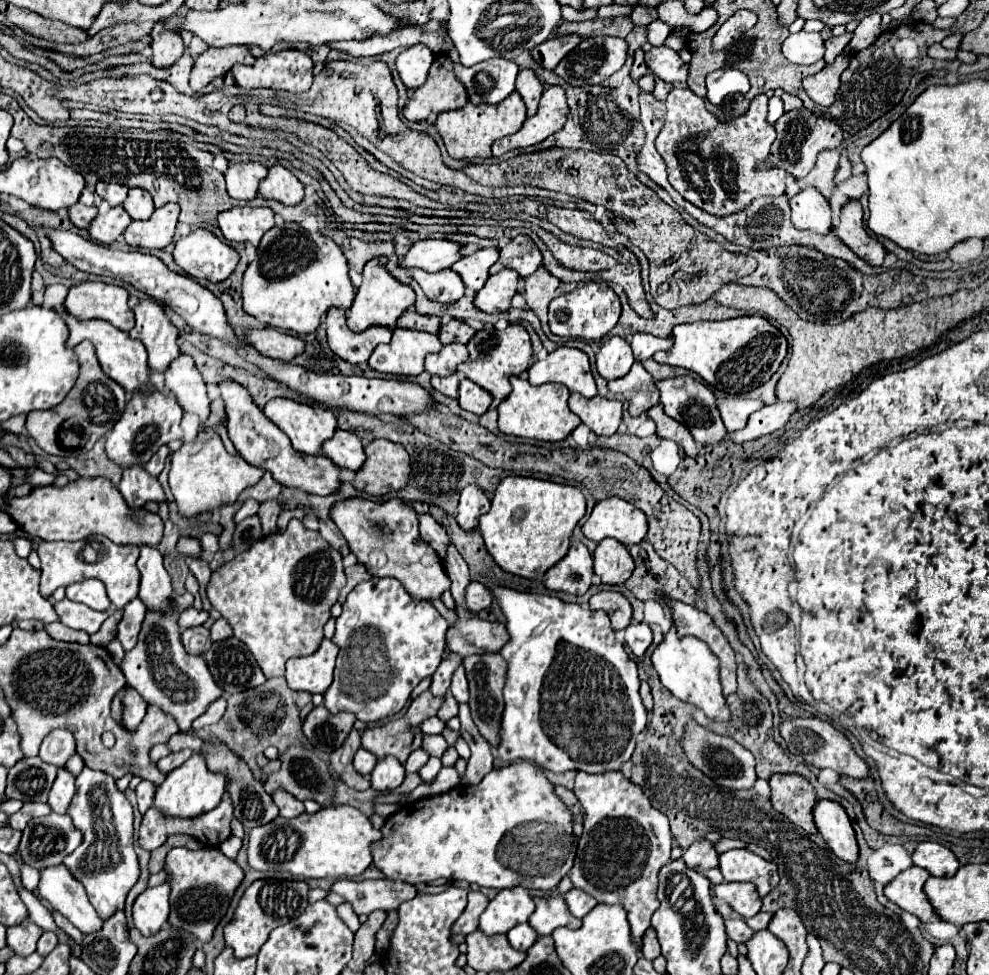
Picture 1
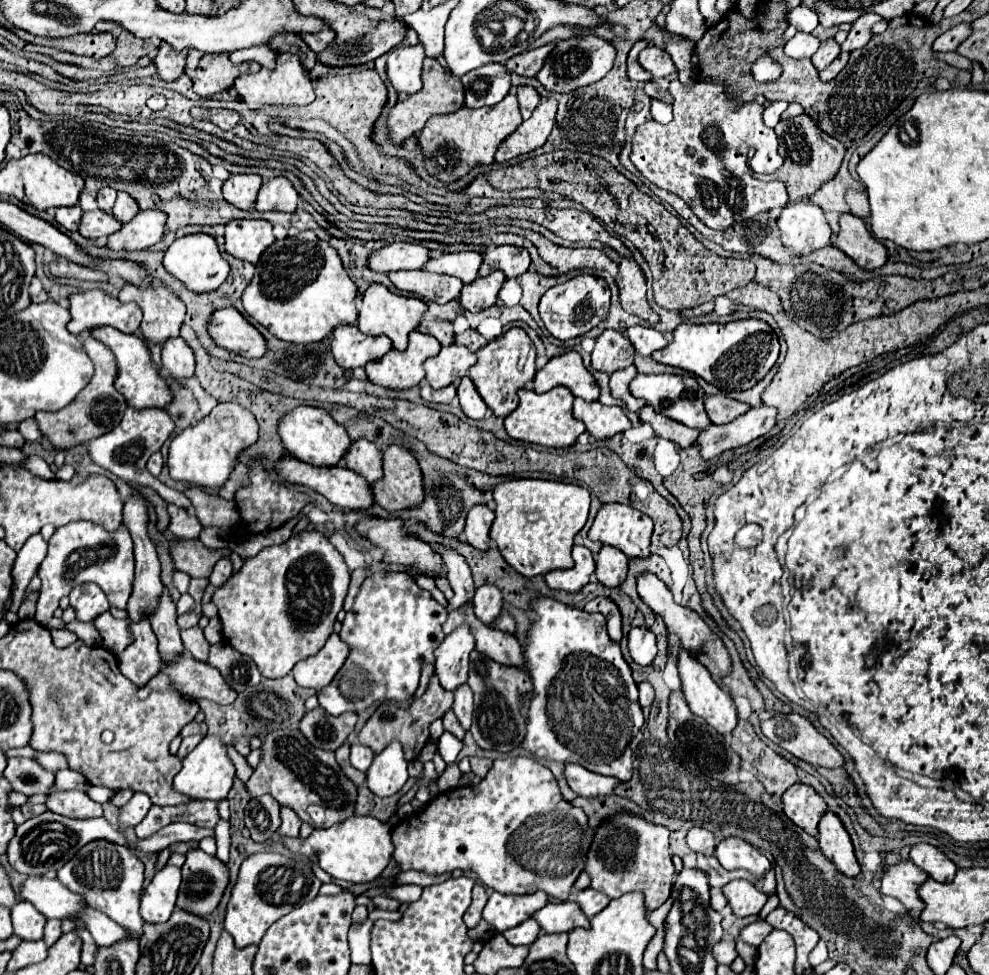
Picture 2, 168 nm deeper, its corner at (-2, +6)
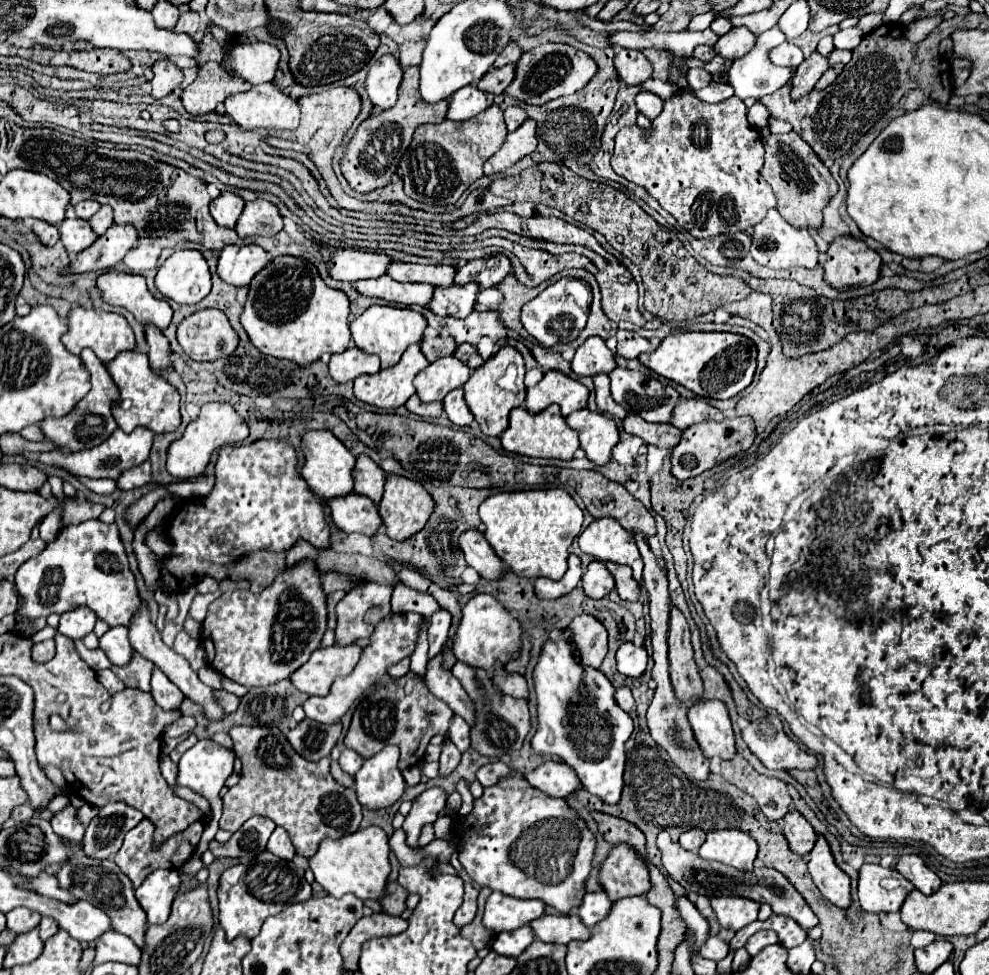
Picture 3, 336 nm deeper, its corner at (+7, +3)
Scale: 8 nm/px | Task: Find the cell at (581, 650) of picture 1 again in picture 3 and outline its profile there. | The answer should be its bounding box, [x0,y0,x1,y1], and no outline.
[532,639,634,803]

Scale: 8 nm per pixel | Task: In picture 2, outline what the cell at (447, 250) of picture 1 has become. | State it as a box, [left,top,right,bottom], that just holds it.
[369,242,429,272]

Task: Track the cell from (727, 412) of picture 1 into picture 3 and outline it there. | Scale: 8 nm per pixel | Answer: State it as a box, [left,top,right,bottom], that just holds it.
[670,397,724,431]

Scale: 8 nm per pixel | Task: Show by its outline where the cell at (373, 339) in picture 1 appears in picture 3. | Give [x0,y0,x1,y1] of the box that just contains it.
[330,347,380,383]

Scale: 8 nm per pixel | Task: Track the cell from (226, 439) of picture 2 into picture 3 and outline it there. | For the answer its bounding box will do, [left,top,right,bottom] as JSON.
[168,401,248,479]

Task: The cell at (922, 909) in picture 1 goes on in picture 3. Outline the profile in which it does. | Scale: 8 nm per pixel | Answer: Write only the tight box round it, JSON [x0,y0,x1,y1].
[858,865,912,913]

